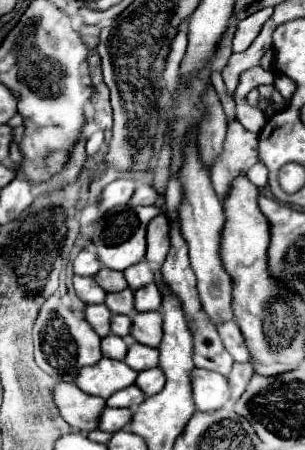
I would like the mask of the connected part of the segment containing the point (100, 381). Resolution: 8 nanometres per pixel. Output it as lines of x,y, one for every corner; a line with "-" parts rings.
101,358
95,366
85,366
79,370
75,384
87,394
107,400
113,392
131,386
135,378
137,372
131,370
125,362

